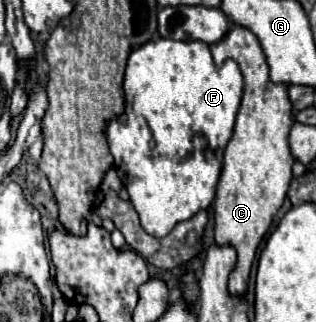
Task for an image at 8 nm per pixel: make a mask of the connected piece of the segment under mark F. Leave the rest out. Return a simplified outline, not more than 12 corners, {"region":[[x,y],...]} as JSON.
{"region":[[131,51],[115,171],[153,237],[209,209],[243,75]]}

